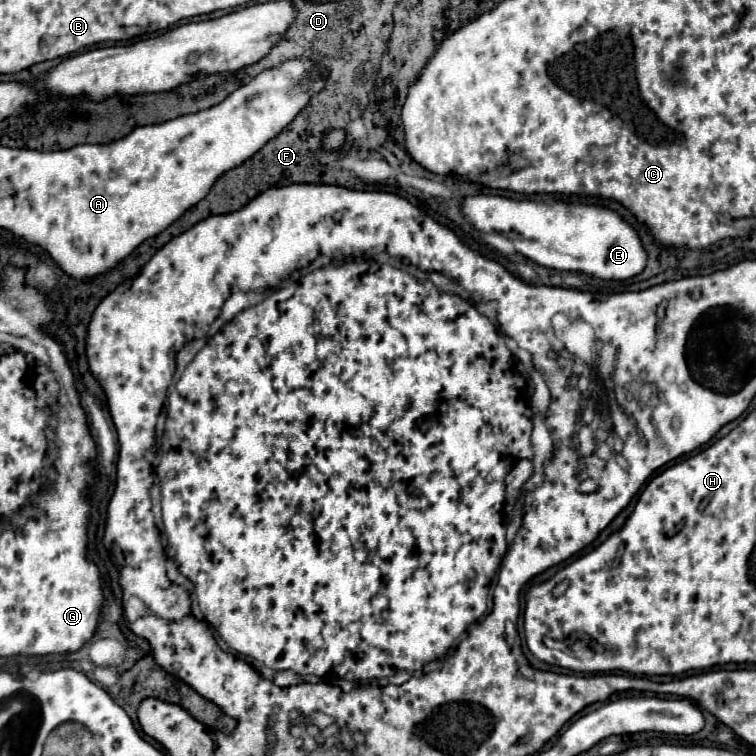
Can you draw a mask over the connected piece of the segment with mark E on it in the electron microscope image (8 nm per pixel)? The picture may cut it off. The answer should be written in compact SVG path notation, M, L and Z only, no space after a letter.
M468 195L460 201L460 211L478 231L508 235L520 255L548 269L624 281L642 273L646 265L646 251L634 227L606 207L566 203L546 207L540 201L516 201L500 195Z

